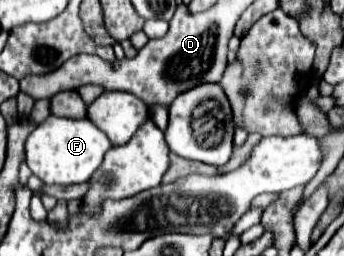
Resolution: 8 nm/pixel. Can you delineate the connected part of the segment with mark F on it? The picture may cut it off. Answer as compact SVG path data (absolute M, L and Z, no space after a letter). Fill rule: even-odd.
M48 116L26 140L26 164L44 184L82 184L88 182L96 168L102 164L104 154L112 148L108 136L88 118L72 120Z

